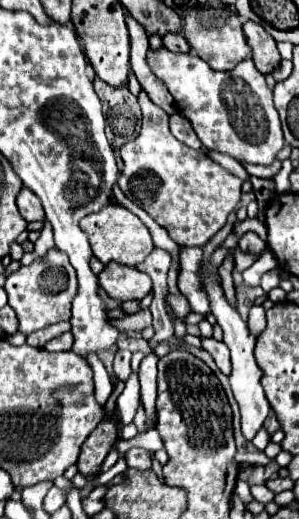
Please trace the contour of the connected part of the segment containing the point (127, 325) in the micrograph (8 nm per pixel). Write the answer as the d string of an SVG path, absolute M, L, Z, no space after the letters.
M139 310L133 316L125 316L121 320L115 320L113 326L117 330L121 330L121 332L127 332L127 330L143 330L143 328L151 326L151 310Z

